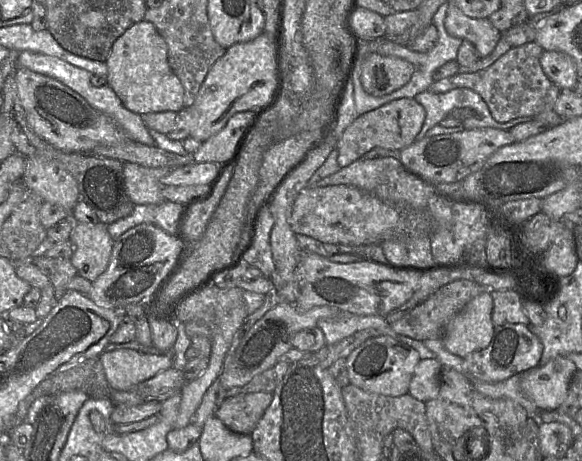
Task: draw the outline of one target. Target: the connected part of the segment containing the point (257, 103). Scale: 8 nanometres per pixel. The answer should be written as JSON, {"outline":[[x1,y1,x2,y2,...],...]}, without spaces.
{"outline":[[264,32,252,41,236,43,215,62,202,83,194,107,196,126,190,137,201,142,219,132,238,112,257,111,272,97,275,88,273,37]]}

